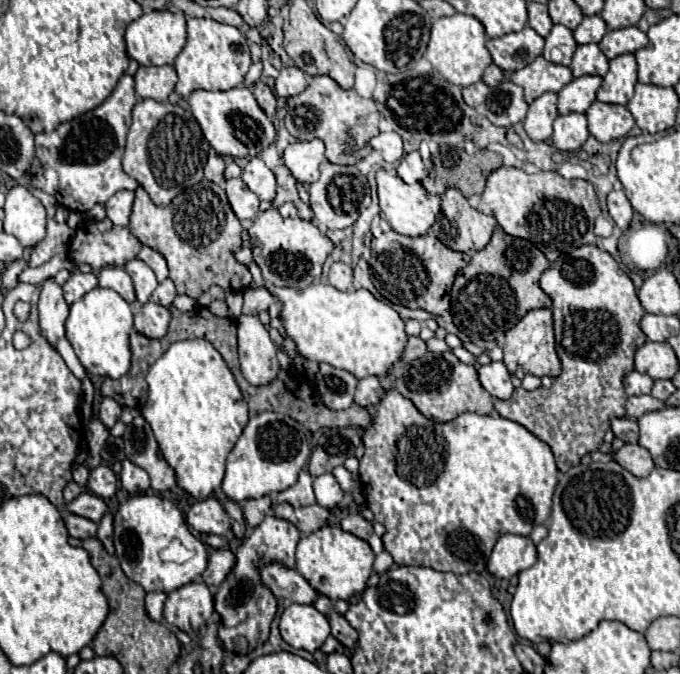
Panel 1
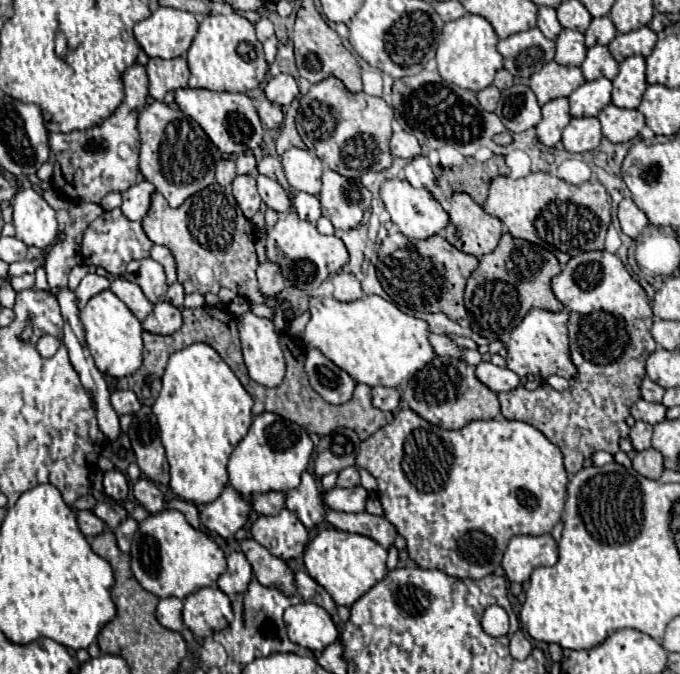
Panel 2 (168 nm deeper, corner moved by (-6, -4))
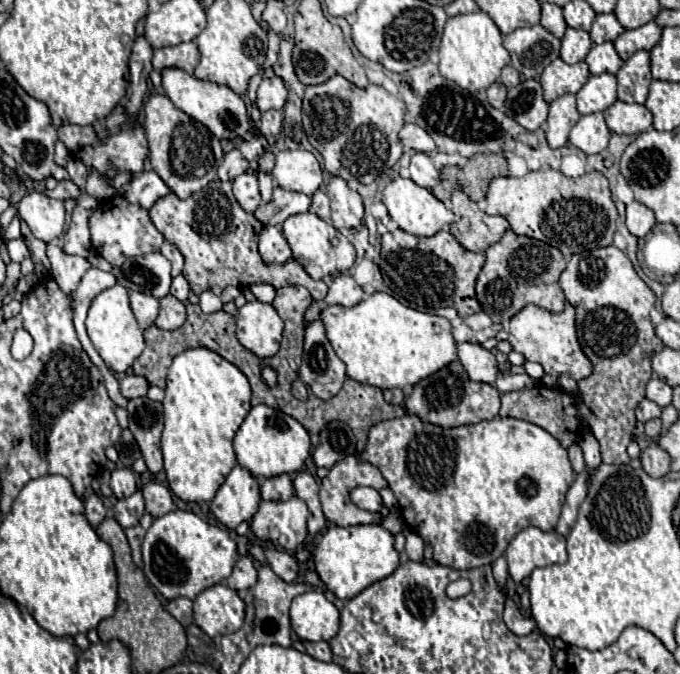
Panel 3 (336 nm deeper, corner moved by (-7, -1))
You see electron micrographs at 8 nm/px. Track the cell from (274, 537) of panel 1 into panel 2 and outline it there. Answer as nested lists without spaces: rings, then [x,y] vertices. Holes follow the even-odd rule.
[[[288,508],[276,516],[258,516],[250,528],[250,534],[258,544],[268,548],[270,554],[282,560],[302,556],[308,542],[308,530]]]

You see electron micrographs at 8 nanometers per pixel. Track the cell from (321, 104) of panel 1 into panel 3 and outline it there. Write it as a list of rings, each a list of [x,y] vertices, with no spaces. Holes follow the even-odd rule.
[[[335,75],[321,85],[309,85],[305,89],[303,113],[309,143],[323,155],[325,169],[331,175],[341,175],[345,181],[357,179],[371,183],[401,157],[397,133],[405,123],[405,105],[397,95],[387,93],[379,85],[359,89],[345,77]]]

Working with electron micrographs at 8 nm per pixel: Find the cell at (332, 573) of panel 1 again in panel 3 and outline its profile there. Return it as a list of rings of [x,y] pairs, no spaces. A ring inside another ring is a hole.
[[[329,525],[317,539],[313,563],[319,579],[327,585],[327,589],[333,591],[335,597],[347,601],[375,581],[389,577],[399,565],[399,555],[393,549],[393,535],[379,525]]]

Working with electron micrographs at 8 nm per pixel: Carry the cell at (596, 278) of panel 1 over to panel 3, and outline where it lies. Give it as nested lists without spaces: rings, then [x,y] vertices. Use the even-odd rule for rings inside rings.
[[[613,245],[573,255],[559,277],[559,285],[577,311],[577,339],[593,363],[593,373],[577,383],[577,393],[557,389],[557,397],[545,397],[545,385],[505,393],[501,395],[499,417],[535,423],[563,443],[565,449],[579,443],[583,433],[593,433],[601,445],[603,463],[629,463],[627,445],[633,439],[637,421],[635,407],[645,397],[645,383],[651,379],[649,357],[663,349],[649,319],[655,293],[635,273],[625,251]]]

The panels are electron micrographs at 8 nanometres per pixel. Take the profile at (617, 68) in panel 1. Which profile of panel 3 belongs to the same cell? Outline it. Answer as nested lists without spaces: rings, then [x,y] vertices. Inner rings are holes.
[[[639,51],[629,57],[623,67],[617,71],[617,97],[625,103],[645,103],[649,85],[651,85],[651,69],[649,69],[649,51]]]

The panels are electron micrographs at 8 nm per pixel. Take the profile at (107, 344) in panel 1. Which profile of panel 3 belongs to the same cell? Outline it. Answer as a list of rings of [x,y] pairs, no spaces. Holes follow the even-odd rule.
[[[113,285],[111,289],[105,289],[103,293],[99,293],[93,299],[85,325],[93,347],[97,349],[97,353],[101,355],[105,365],[115,373],[125,373],[133,365],[133,361],[141,355],[141,351],[145,349],[143,331],[139,329],[139,323],[135,321],[135,315],[129,307],[127,289],[121,285]]]

